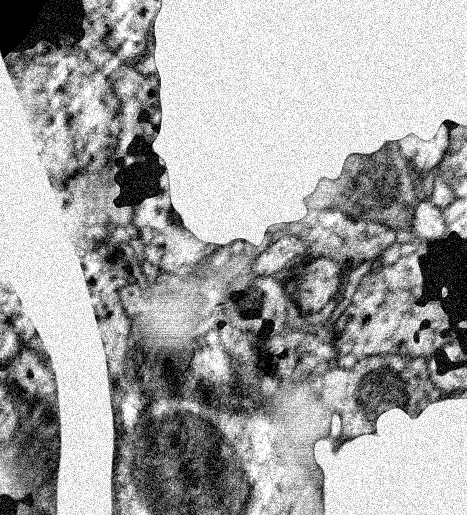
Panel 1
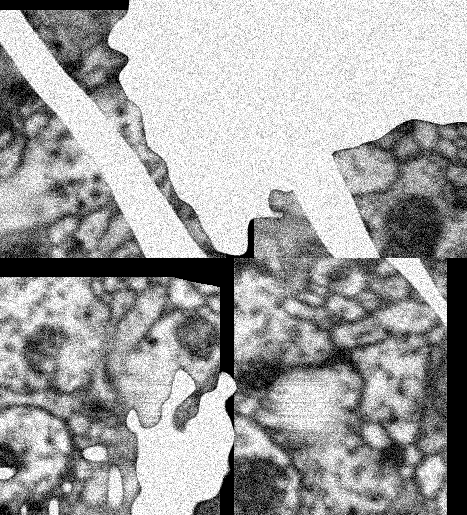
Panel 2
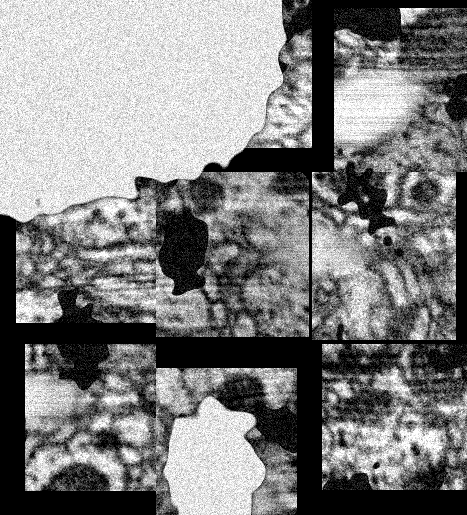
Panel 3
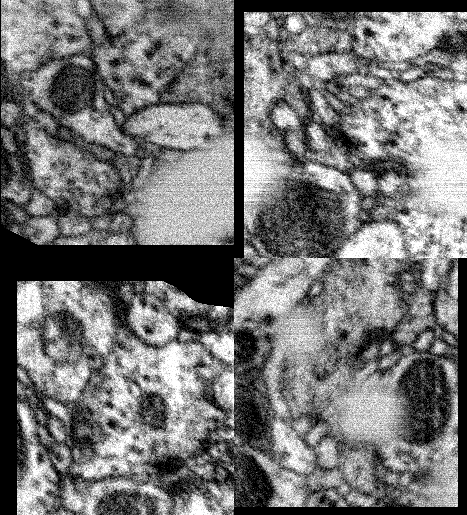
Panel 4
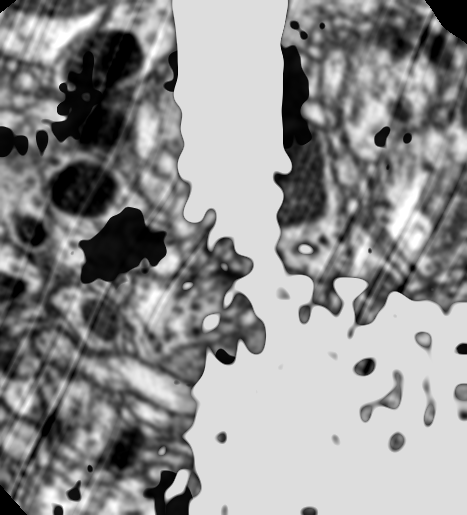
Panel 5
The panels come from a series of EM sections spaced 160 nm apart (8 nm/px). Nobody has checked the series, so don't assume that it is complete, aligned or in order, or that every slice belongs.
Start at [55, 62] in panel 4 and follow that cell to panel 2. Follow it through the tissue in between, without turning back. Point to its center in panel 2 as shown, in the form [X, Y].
[337, 383]

